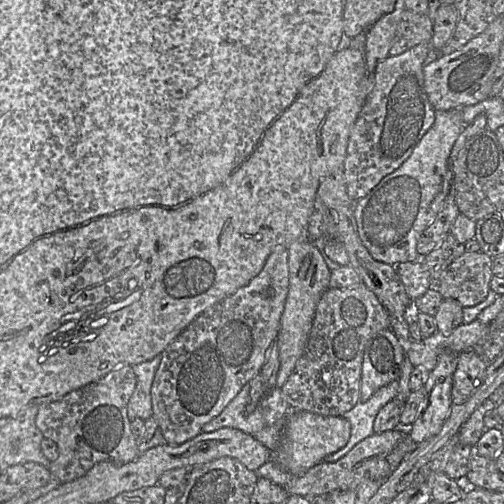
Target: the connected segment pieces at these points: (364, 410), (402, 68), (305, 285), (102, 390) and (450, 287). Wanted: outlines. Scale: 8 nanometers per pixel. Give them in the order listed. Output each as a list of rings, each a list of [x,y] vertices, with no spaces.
[[[398,381],[378,389],[367,401],[359,401],[351,410],[341,416],[350,423],[350,438],[347,444],[338,451],[327,455],[323,462],[336,462],[345,456],[357,443],[375,434],[373,424],[379,410],[391,400],[398,392]]]
[[[430,43],[388,56],[375,68],[375,83],[353,124],[347,145],[343,174],[352,201],[364,198],[380,181],[411,155],[414,147],[433,125],[435,109],[424,90],[423,62]]]
[[[306,237],[292,242],[288,247],[289,290],[281,317],[277,336],[280,368],[276,378],[276,387],[281,388],[303,355],[312,327],[315,310],[323,293],[330,288],[331,270],[325,263],[319,250]]]
[[[122,365],[98,381],[68,393],[59,401],[39,406],[36,426],[44,438],[55,442],[58,448],[58,458],[49,467],[53,480],[72,482],[86,475],[98,463],[124,465],[139,456],[138,441],[132,433],[127,414],[136,383],[132,366]]]
[[[465,251],[447,267],[433,287],[443,299],[455,299],[462,307],[476,306],[490,291],[492,263],[493,259],[482,251]]]

